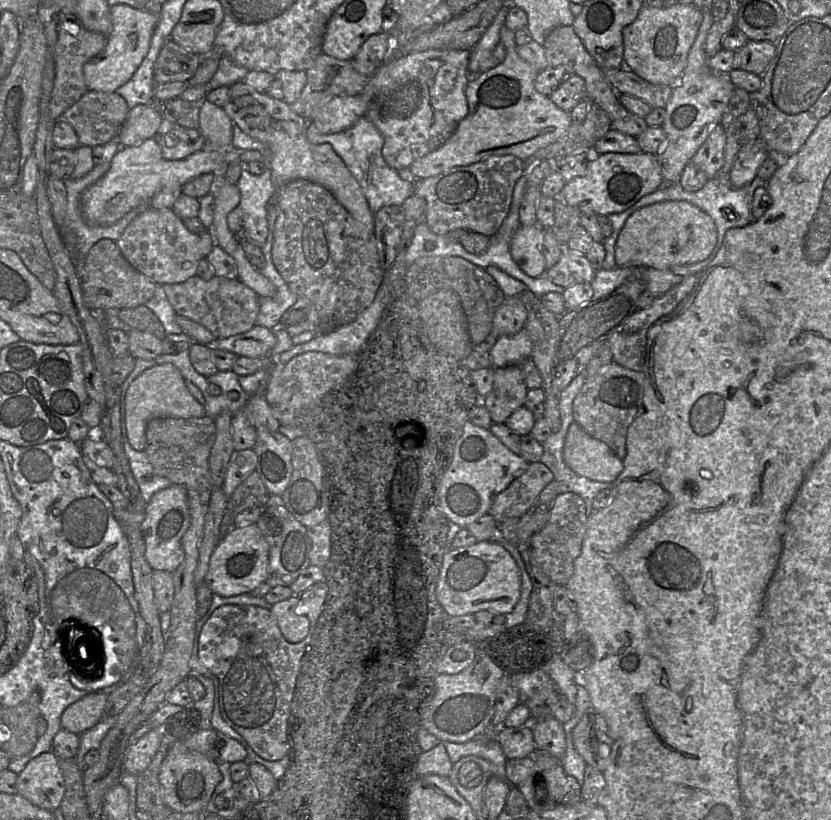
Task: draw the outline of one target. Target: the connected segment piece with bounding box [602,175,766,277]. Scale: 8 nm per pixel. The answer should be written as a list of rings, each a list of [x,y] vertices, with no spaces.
[[[717,175],[714,178],[708,179],[701,189],[694,192],[686,191],[685,189],[682,188],[679,182],[671,183],[668,186],[662,185],[654,192],[642,197],[627,210],[620,213],[612,213],[607,215],[612,223],[613,233],[609,237],[605,238],[602,242],[606,252],[602,269],[611,270],[617,267],[615,262],[615,245],[621,229],[623,228],[627,218],[632,213],[634,213],[635,211],[639,210],[644,206],[648,206],[657,202],[666,201],[666,200],[679,200],[679,201],[690,202],[691,204],[697,206],[699,209],[706,212],[714,221],[717,229],[717,244],[712,254],[708,258],[694,264],[673,266],[671,268],[673,273],[682,277],[686,277],[688,275],[696,274],[700,272],[701,270],[706,268],[707,265],[710,263],[710,261],[714,258],[715,254],[717,253],[718,249],[721,247],[723,243],[724,235],[728,229],[744,227],[752,221],[750,206],[751,206],[753,193],[755,189],[757,189],[758,187],[762,187],[762,186],[765,187],[765,184],[766,184],[765,180],[756,176],[750,183],[748,183],[744,187],[735,188],[730,184],[729,177],[726,176],[726,178],[720,179]]]

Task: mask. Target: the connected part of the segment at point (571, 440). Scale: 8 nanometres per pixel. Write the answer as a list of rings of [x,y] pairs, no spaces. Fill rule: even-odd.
[[[575,422],[568,429],[563,457],[578,476],[608,484],[616,481],[624,467],[623,460],[607,444],[591,437]]]

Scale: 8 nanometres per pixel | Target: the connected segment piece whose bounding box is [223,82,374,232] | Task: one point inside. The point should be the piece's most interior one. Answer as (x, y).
(271, 121)

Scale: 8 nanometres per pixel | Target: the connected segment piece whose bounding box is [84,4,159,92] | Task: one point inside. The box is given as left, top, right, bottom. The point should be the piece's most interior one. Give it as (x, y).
(128, 43)

